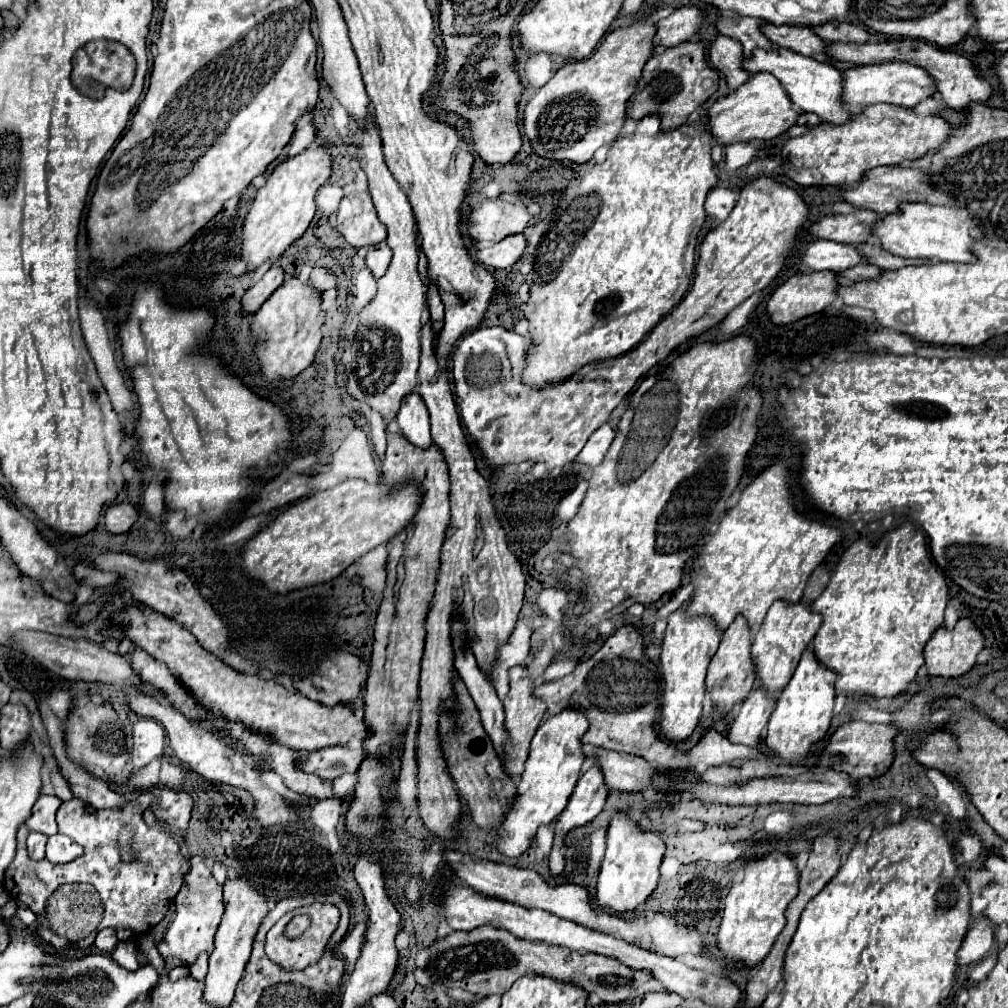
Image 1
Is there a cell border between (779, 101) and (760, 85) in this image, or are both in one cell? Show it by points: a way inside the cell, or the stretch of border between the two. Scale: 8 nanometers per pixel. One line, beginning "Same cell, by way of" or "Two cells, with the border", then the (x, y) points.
Same cell, by way of (768, 97)

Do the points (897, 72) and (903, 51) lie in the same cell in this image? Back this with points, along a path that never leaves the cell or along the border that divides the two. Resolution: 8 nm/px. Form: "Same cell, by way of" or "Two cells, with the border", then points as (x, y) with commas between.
Two cells, with the border (855, 66), (892, 61), (911, 63), (919, 68), (926, 69), (930, 73), (935, 79), (938, 93)

